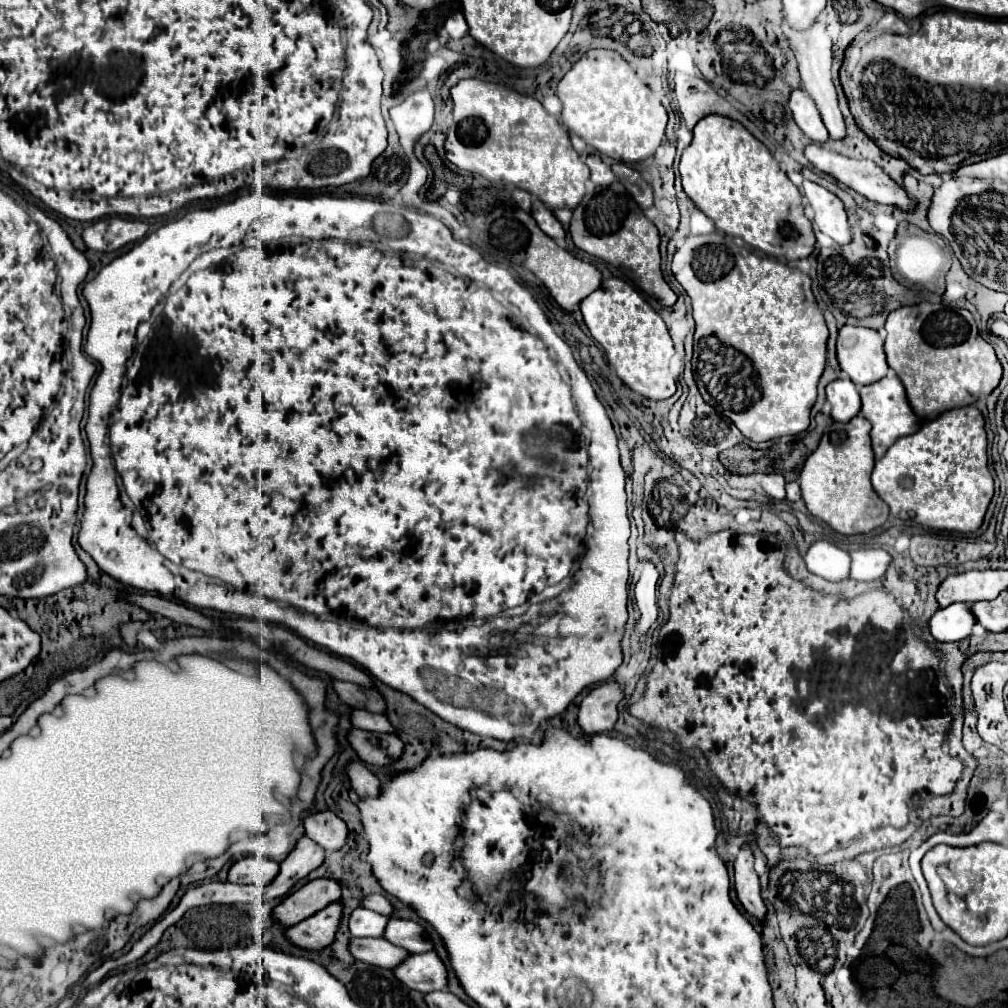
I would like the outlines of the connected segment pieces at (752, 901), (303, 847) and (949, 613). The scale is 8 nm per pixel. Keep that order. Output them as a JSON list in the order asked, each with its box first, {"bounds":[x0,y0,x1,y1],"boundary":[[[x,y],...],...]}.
[{"bounds":[735,847,767,923],"boundary":[[[743,847],[735,859],[735,893],[743,909],[759,923],[767,919],[767,907],[759,895],[759,879],[753,869],[753,853]]]},{"bounds":[287,837,325,881],"boundary":[[[303,837],[297,841],[295,849],[287,855],[287,859],[297,859],[297,881],[301,881],[325,861],[325,851],[309,837]]]},{"bounds":[929,605,977,641],"boundary":[[[949,605],[949,607],[943,607],[939,609],[931,621],[929,621],[929,627],[931,627],[931,635],[937,639],[937,641],[961,641],[961,639],[967,639],[971,635],[971,629],[973,625],[977,623],[973,611],[969,605]]]}]

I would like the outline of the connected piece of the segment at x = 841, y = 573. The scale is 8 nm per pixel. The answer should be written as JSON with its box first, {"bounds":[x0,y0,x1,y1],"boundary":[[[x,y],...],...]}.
{"bounds":[803,539,849,581],"boundary":[[[825,539],[811,543],[803,559],[811,573],[827,581],[843,581],[849,577],[849,553]]]}

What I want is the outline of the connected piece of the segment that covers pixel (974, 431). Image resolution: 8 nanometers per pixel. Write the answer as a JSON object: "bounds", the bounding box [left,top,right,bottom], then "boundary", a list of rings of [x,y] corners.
{"bounds":[871,405,993,531],"boundary":[[[975,405],[951,409],[935,421],[925,423],[917,433],[901,437],[891,445],[883,459],[875,461],[871,483],[875,493],[891,507],[895,517],[911,517],[917,525],[936,531],[977,531],[993,498],[993,477],[987,467],[987,433],[981,411]]]}

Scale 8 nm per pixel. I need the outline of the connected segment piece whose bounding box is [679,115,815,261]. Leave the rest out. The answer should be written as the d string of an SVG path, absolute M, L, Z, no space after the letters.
M723 115L703 117L693 129L691 145L683 151L679 171L685 193L707 217L715 221L715 227L719 231L741 237L745 243L761 249L763 253L785 257L787 261L805 259L813 251L815 235L811 221L803 213L803 199L799 189L789 181L785 171L781 171L777 159L769 153L769 149L759 139L755 139L739 121Z

